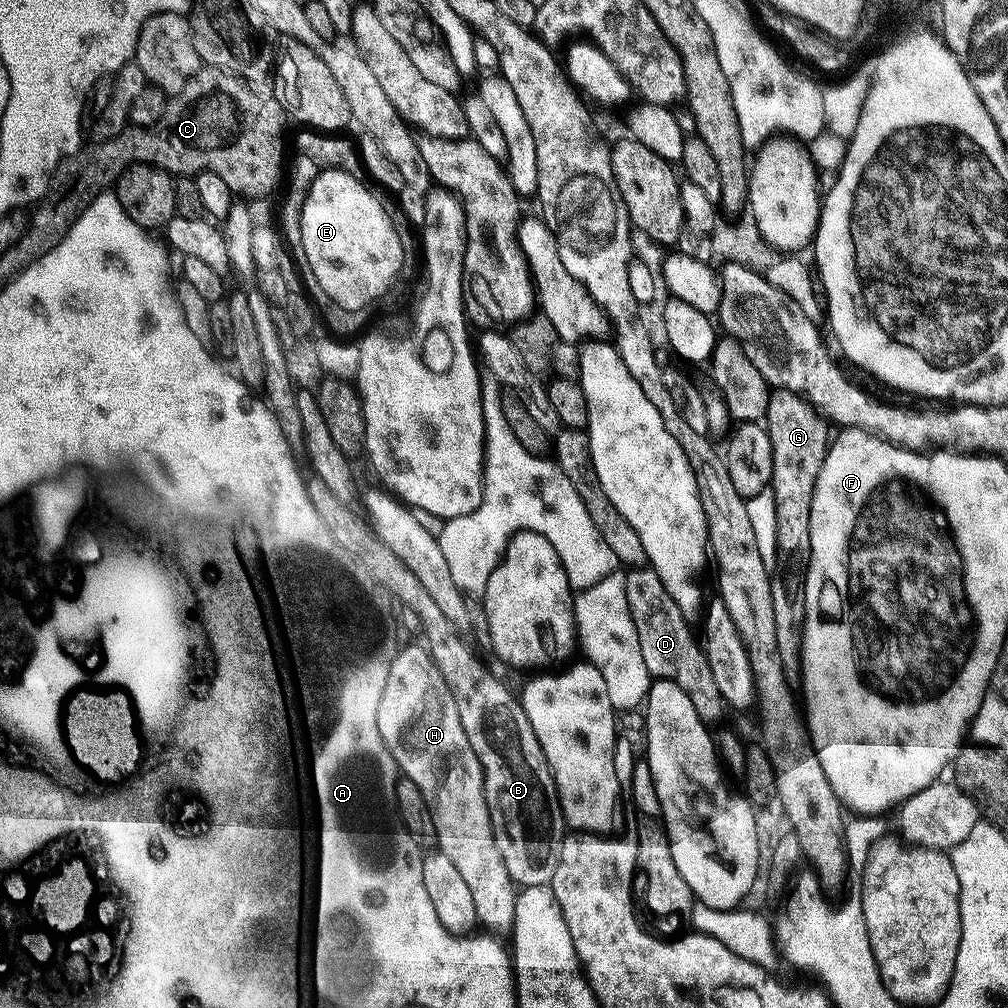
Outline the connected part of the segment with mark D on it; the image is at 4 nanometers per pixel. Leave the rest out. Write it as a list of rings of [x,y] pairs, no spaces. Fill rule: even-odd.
[[[645,566],[631,569],[625,575],[624,581],[626,582],[626,602],[630,606],[630,614],[634,618],[634,630],[638,634],[638,646],[642,646],[642,662],[646,662],[648,675],[657,680],[673,680],[678,686],[682,686],[682,690],[686,690],[694,710],[698,710],[698,718],[702,718],[704,723],[709,726],[715,726],[723,718],[724,712],[726,713],[724,699],[717,684],[714,683],[714,674],[710,670],[707,657],[704,656],[703,647],[697,642],[697,639],[695,642],[692,638],[686,617],[678,610],[674,598],[670,598],[666,586],[662,586],[662,578],[658,578],[658,574],[651,566]]]

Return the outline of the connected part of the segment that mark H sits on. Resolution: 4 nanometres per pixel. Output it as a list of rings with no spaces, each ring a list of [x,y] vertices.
[[[412,644],[395,653],[392,665],[386,678],[386,686],[378,702],[378,734],[382,734],[382,742],[390,750],[396,760],[396,767],[409,780],[418,786],[422,798],[432,815],[436,827],[436,843],[439,851],[454,862],[454,866],[462,874],[466,886],[474,897],[476,919],[485,924],[492,934],[511,933],[514,922],[514,906],[516,905],[517,885],[512,883],[506,870],[506,862],[502,862],[502,854],[498,854],[496,839],[492,833],[492,813],[488,811],[486,794],[484,793],[484,771],[480,765],[480,757],[476,755],[474,746],[470,746],[470,738],[466,738],[466,730],[462,730],[462,718],[458,718],[458,706],[446,686],[446,678],[432,661],[427,647]]]

